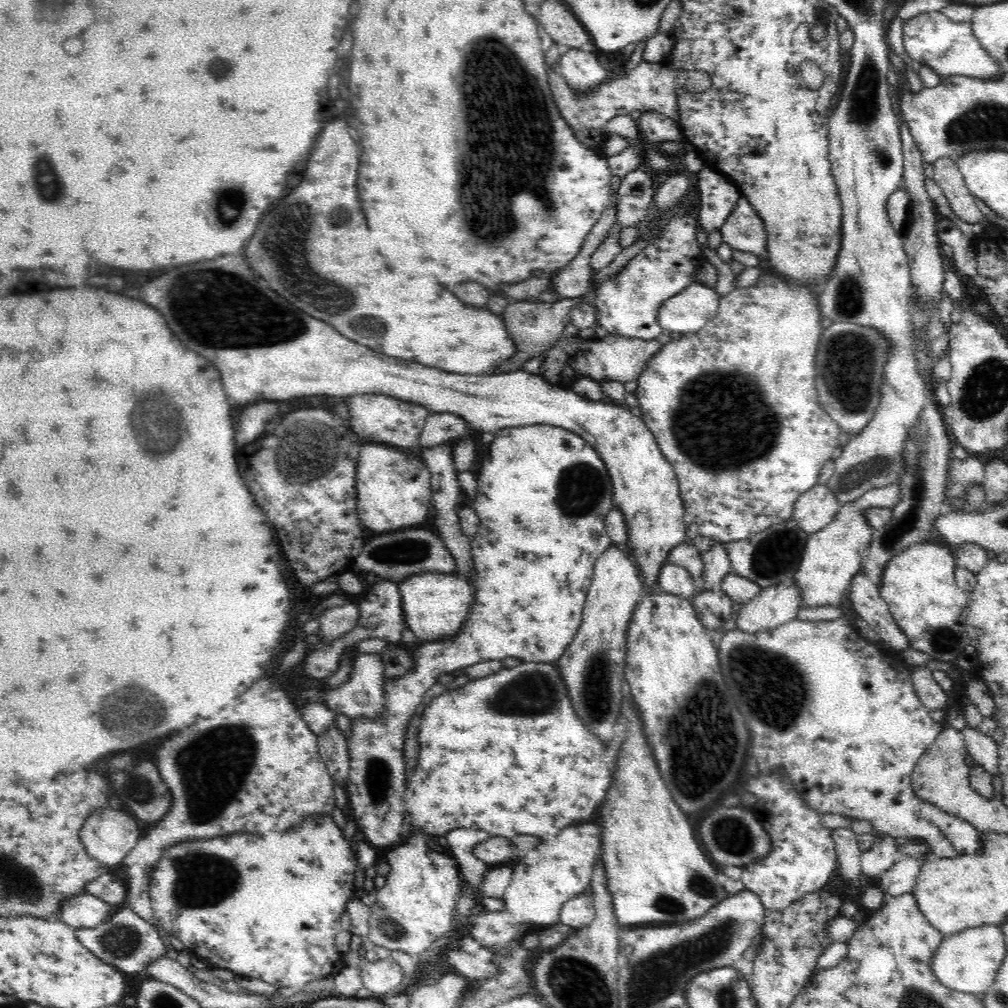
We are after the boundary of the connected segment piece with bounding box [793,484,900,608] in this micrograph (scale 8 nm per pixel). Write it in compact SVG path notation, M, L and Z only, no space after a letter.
M899 484L873 488L860 498L840 505L838 514L826 528L809 535L802 558L793 578L801 592L801 603L806 606L844 606L844 596L854 575L861 570L862 561L868 555L872 542L872 528L867 523L864 510L894 508L900 500Z

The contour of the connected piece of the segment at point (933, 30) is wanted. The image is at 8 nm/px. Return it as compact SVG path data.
M937 10L918 14L903 24L903 44L908 56L945 79L949 76L995 79L1004 75L1002 67L982 48L969 22L952 22Z

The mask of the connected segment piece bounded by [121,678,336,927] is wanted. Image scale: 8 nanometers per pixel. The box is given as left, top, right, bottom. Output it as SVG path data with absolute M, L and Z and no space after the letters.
M278 678L258 680L246 694L240 696L240 704L236 708L224 708L218 716L198 720L194 726L188 726L166 740L156 754L155 765L172 795L170 810L121 862L122 877L127 884L125 901L130 903L129 907L134 913L154 927L159 925L152 909L149 885L154 866L168 846L184 840L210 840L236 832L250 832L256 836L272 832L286 834L286 828L294 828L298 822L304 822L310 816L331 815L336 806L335 782L321 759L317 740L318 735L310 730L292 698L280 688Z

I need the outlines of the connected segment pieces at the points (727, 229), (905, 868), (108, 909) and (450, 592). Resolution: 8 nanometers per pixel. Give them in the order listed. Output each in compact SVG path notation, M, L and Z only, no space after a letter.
M741 195L732 214L720 228L723 242L734 250L759 255L766 250L766 229L764 221L754 210L746 196Z
M900 856L890 870L880 874L878 887L891 896L913 892L920 874L922 861L911 856Z
M92 894L67 899L59 913L60 921L74 930L94 930L114 914L115 906Z
M422 572L402 580L398 589L402 595L404 622L414 633L417 643L454 637L464 626L474 602L474 592L468 579L455 573Z

